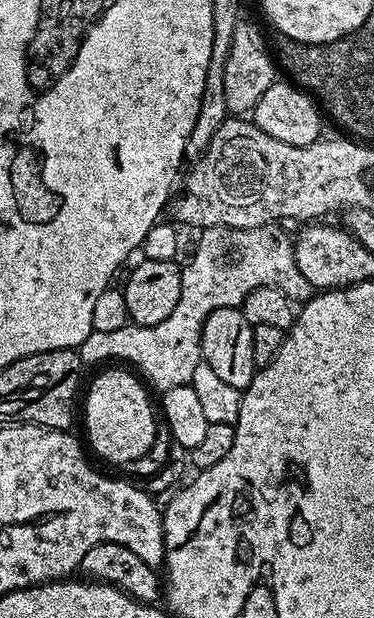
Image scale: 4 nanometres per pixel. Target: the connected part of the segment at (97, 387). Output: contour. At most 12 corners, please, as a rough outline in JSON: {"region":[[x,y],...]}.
{"region":[[108,366],[82,400],[87,447],[127,466],[158,416],[139,375]]}

